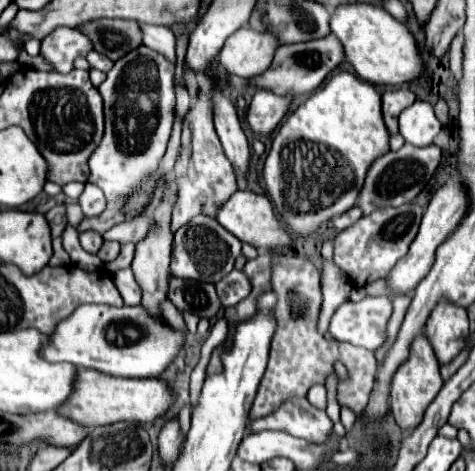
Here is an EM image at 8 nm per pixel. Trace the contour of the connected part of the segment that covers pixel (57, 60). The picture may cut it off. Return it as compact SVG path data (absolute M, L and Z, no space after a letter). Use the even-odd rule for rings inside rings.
M58 27L42 39L40 55L54 65L58 73L68 73L76 57L84 57L92 49L92 41L78 29Z

